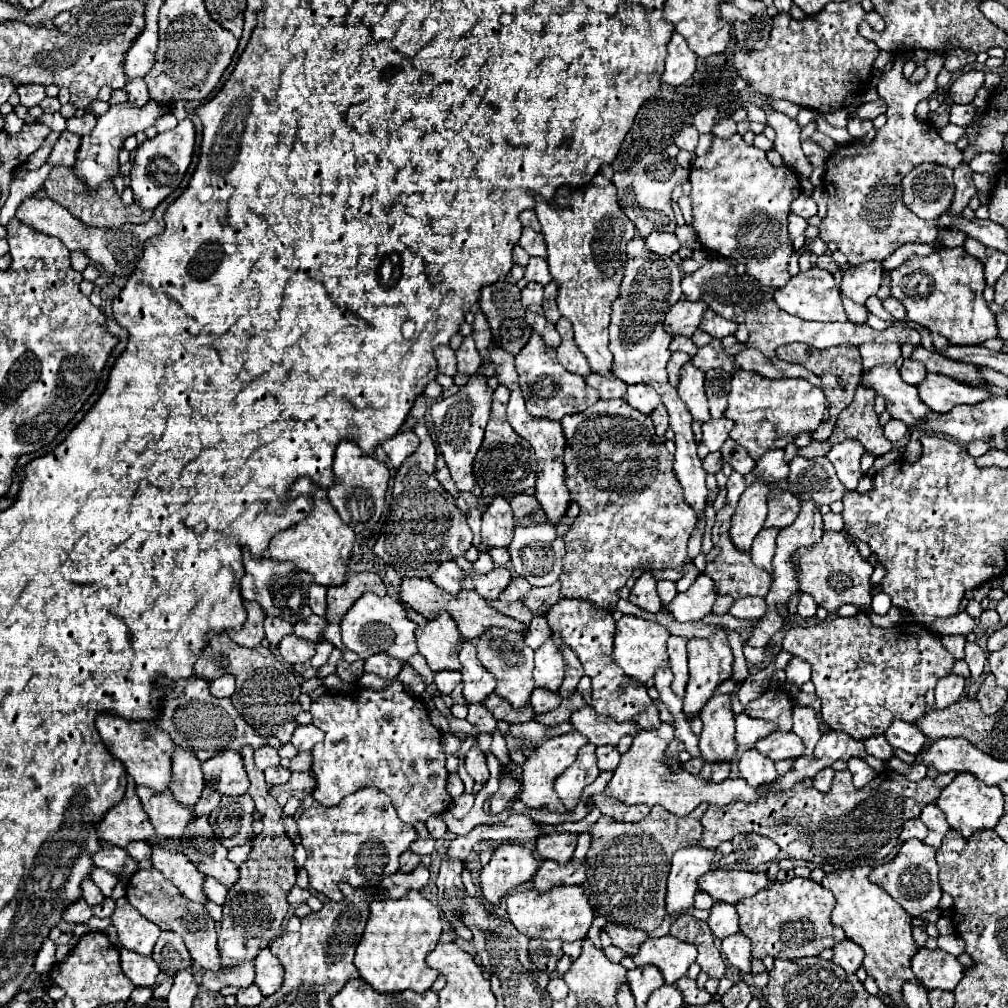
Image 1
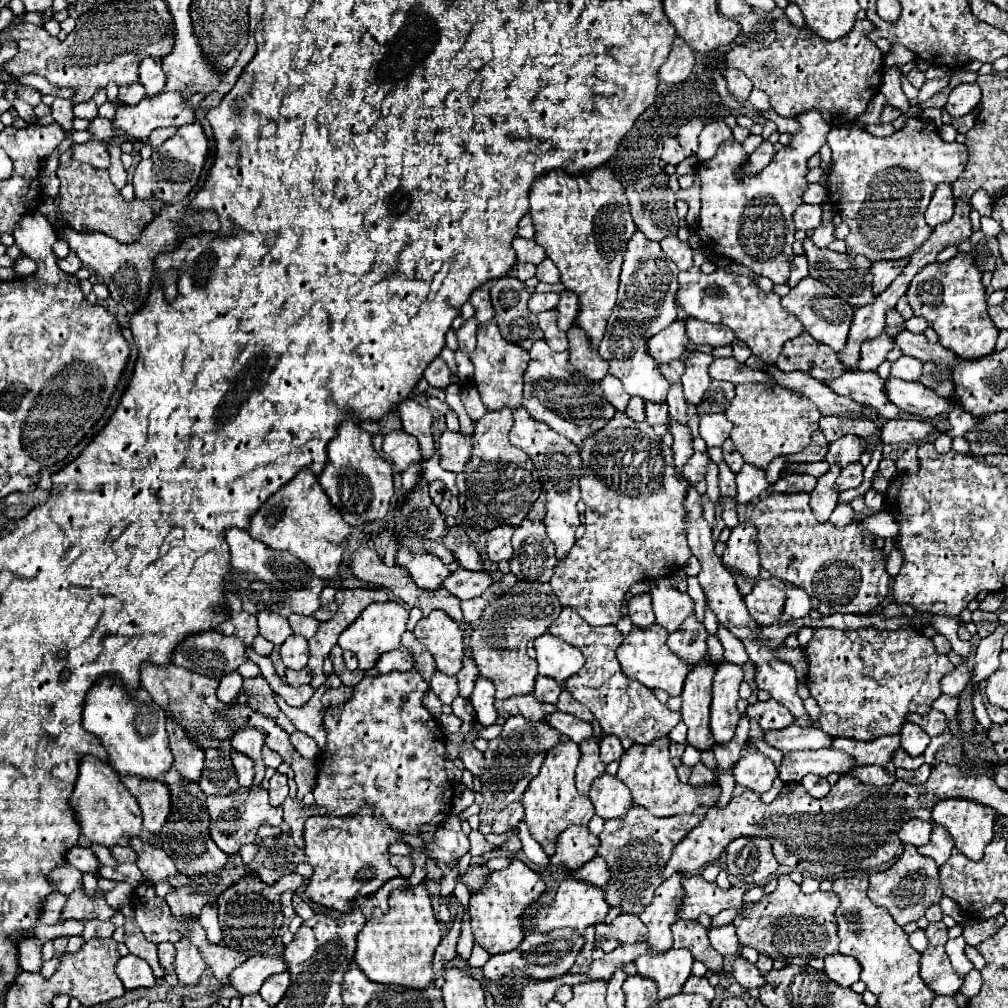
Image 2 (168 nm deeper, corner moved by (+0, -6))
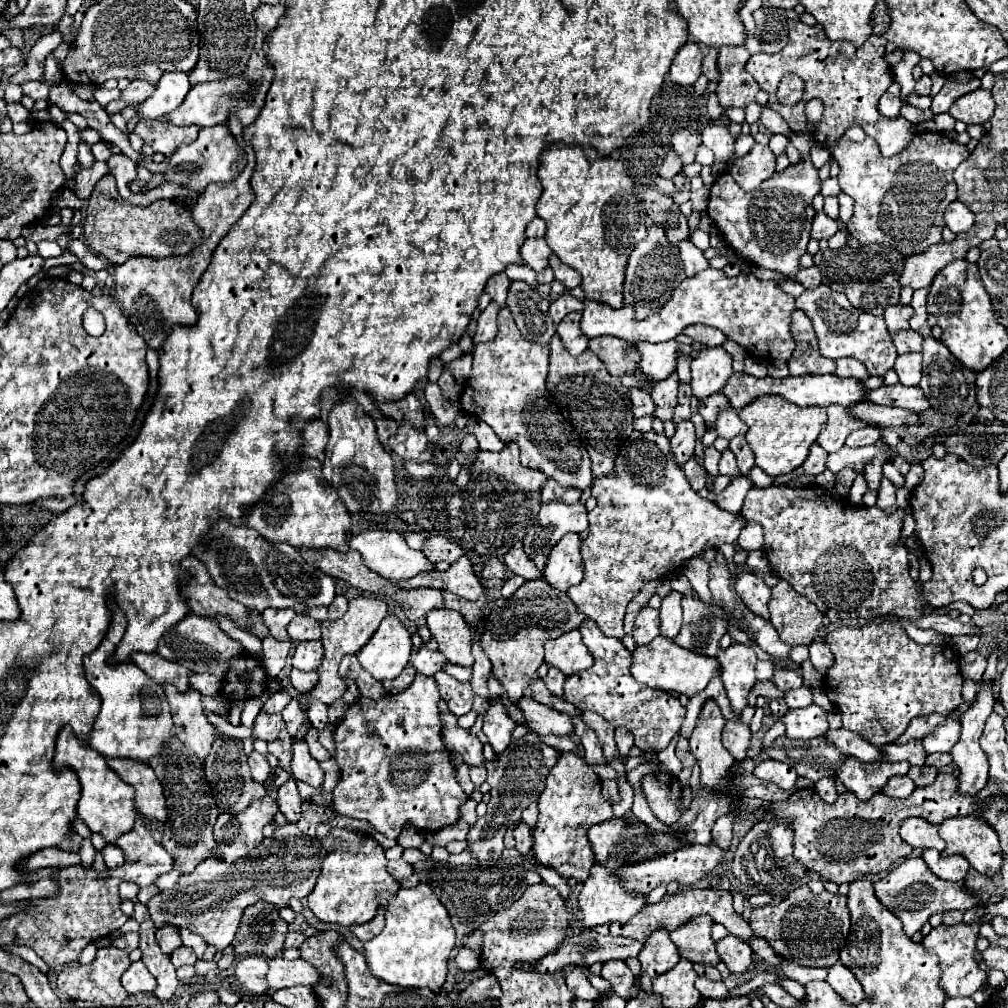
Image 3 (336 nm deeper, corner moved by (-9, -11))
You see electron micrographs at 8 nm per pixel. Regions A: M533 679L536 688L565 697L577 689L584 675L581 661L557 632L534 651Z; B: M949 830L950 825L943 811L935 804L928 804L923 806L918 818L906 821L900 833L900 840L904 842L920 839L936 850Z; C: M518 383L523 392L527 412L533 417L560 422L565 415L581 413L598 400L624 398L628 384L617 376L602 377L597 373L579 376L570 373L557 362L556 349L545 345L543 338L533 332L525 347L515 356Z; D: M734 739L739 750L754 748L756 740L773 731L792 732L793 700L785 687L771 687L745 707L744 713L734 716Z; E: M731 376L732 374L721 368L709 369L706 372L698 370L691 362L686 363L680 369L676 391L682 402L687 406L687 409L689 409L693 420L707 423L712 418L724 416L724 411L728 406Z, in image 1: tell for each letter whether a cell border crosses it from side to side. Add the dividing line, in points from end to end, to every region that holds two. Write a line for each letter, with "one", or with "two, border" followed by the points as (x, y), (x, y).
A: two, border (550, 638), (560, 651), (565, 668), (564, 677), (560, 685), (560, 693)
B: two, border (917, 818), (927, 828), (927, 834), (923, 840)
C: two, border (584, 376), (583, 379), (597, 392), (600, 399)
D: two, border (744, 713), (753, 718), (769, 721), (778, 729)
E: two, border (705, 372), (703, 387), (711, 418)

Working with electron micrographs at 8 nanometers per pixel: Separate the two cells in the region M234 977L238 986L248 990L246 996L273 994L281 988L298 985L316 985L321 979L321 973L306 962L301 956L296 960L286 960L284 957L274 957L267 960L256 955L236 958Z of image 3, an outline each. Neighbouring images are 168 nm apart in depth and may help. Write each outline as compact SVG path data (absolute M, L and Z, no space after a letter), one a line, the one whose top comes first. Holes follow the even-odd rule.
M247 955L236 958L234 977L232 980L238 980L238 986L248 990L246 996L267 994L267 983L265 980L268 972L268 960L256 955Z
M301 956L296 960L286 960L284 957L274 957L268 960L266 973L267 993L269 995L298 985L316 985L321 979L321 973L314 966L306 962Z

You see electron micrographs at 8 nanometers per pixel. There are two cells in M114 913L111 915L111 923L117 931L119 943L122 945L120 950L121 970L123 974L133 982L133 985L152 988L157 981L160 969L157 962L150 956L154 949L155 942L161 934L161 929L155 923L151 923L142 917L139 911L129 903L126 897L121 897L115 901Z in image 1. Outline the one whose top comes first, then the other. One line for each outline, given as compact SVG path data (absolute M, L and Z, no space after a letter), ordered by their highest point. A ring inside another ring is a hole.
M126 897L117 899L115 905L110 918L122 948L143 956L151 956L155 942L161 934L159 926L142 917Z
M130 949L120 950L121 970L133 985L152 988L157 981L160 969L150 956L143 956Z

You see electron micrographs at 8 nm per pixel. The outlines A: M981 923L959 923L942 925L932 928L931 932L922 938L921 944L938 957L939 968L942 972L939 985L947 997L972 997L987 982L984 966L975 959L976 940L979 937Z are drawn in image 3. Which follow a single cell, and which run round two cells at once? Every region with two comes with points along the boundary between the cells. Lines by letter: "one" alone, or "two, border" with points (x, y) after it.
A: one

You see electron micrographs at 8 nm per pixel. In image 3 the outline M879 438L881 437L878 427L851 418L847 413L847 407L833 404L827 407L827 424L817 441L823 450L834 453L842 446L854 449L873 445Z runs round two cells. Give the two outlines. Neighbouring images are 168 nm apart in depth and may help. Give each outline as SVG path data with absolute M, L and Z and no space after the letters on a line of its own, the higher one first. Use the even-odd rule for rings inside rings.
M833 404L827 407L827 424L819 434L817 441L826 452L838 452L845 446L845 440L852 431L866 427L862 420L851 418L847 413L847 407Z
M866 425L866 427L862 429L852 431L852 434L849 434L848 438L845 440L845 446L854 449L866 445L873 445L879 438L881 438L879 428Z

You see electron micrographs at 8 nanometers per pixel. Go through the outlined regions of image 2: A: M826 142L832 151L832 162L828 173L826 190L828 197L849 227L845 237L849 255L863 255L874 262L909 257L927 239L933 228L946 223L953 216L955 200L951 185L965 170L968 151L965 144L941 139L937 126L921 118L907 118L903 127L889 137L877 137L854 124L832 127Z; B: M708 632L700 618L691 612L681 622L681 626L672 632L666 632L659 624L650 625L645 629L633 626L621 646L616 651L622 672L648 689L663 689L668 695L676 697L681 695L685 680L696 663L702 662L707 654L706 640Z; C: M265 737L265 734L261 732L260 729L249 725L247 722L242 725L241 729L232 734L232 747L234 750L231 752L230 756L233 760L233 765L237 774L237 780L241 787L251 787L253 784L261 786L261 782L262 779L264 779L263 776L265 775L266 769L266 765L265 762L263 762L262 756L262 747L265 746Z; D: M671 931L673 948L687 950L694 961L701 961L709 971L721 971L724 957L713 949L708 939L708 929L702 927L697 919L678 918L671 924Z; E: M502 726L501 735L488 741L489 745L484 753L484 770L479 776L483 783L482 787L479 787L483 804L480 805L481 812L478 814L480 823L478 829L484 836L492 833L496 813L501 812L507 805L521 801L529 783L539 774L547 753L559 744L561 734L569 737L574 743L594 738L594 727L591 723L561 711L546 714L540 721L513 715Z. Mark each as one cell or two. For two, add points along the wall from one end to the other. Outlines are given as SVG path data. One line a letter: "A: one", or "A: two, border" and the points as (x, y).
A: two, border (950, 185), (946, 182), (941, 183), (934, 190), (926, 206), (924, 220), (932, 228)
B: two, border (667, 633), (666, 644), (682, 658), (695, 663)
C: two, border (233, 750), (244, 752), (253, 761), (254, 783)
D: one
E: two, border (541, 720), (551, 727), (560, 734)

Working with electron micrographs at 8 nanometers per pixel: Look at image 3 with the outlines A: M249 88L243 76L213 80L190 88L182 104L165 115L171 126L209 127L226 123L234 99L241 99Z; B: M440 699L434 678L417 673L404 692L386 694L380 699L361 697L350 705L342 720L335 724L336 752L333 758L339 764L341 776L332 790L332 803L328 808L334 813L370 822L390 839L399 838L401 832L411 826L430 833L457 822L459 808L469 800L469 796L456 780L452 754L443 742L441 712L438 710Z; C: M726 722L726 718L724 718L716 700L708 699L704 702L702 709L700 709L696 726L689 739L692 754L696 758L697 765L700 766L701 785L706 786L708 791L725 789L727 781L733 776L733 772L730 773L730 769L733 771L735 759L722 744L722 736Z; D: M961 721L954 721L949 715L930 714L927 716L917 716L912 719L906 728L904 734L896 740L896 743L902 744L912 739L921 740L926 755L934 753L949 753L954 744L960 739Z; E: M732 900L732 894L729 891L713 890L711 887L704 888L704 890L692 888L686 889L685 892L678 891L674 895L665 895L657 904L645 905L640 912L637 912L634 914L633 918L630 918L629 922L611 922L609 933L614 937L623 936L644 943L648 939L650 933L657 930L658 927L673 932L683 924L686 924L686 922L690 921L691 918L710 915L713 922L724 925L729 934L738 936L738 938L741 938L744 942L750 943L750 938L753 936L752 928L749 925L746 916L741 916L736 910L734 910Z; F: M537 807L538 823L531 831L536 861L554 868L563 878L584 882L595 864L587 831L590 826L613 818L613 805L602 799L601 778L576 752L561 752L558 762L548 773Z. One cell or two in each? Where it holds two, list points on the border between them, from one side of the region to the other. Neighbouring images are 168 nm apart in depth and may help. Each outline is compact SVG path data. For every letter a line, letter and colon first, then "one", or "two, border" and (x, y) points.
A: one
B: one
C: one
D: two, border (949, 717), (934, 731), (920, 739)
E: one
F: one

